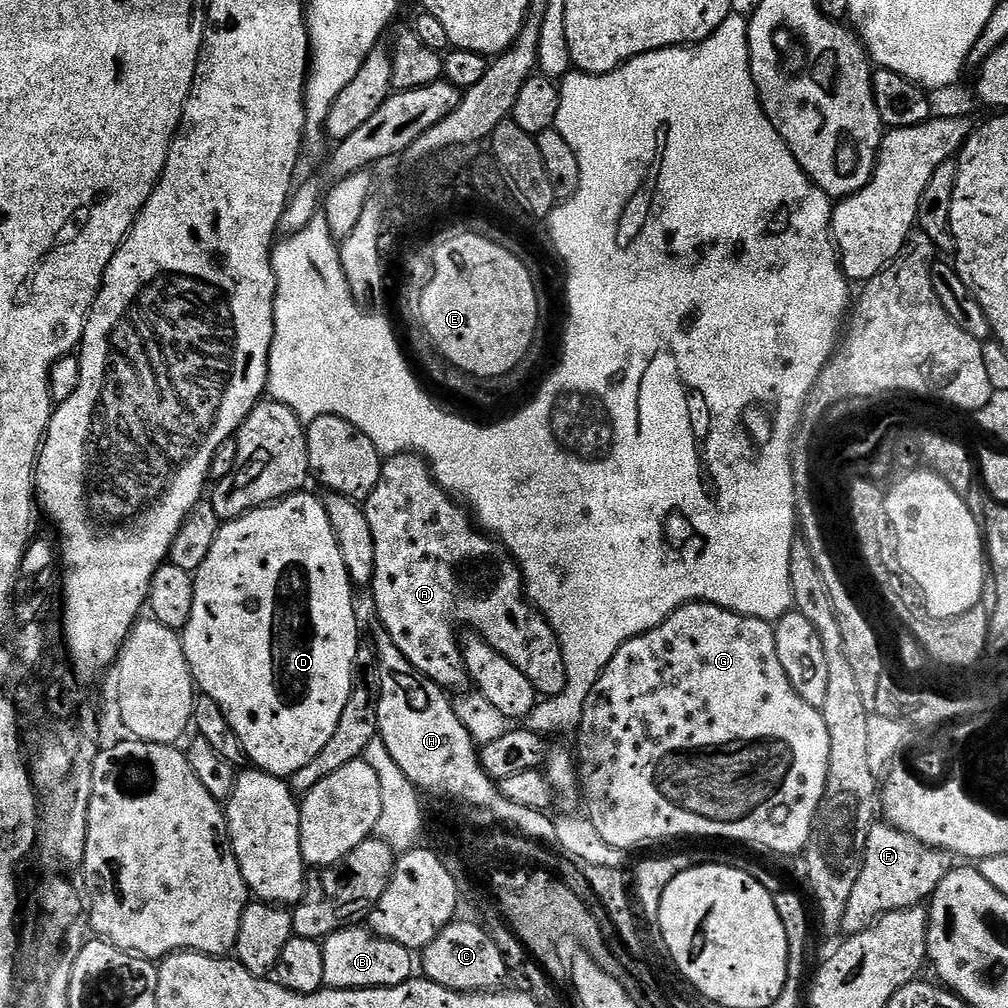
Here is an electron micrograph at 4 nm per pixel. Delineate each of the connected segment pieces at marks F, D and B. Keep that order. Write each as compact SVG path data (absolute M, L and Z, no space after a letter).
M890 823L873 824L870 838L866 838L858 882L854 882L850 902L846 902L843 931L848 934L861 932L894 910L906 910L931 901L932 892L938 890L938 882L942 882L953 867L953 857L942 849L931 848Z
M308 490L298 491L264 508L255 508L253 512L247 512L236 520L221 523L218 538L214 538L214 546L210 546L210 554L206 554L206 562L202 562L194 574L194 610L190 610L190 622L182 629L186 662L197 689L218 702L222 714L226 714L226 722L234 726L234 734L238 734L238 742L242 742L245 757L249 761L253 760L256 763L253 765L259 771L291 778L320 753L330 738L334 738L334 730L338 730L342 710L346 710L346 702L354 687L354 658L362 643L356 608L352 605L352 592L354 585L348 577L346 562L342 562L342 550L338 550L334 530L330 530L330 518L326 518L323 499L319 495L311 496Z
M367 926L340 928L334 934L325 936L322 943L324 945L324 962L326 964L324 983L329 988L393 988L402 982L413 979L414 956L410 949L393 940L387 940L384 936L377 936Z

